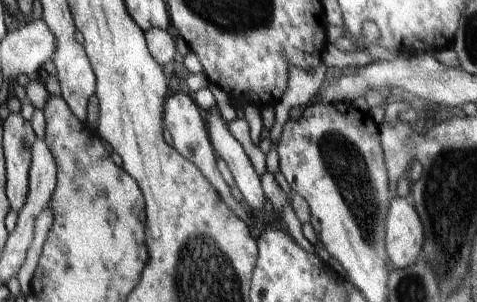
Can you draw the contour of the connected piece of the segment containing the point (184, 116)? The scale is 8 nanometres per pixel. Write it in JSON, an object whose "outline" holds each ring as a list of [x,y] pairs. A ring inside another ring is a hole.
{"outline":[[[176,92],[167,96],[163,107],[163,126],[172,135],[173,148],[182,157],[194,162],[201,172],[209,179],[212,187],[218,192],[219,198],[249,227],[252,226],[251,215],[247,213],[239,201],[234,200],[230,194],[230,188],[224,181],[217,166],[214,150],[207,132],[207,123],[204,111],[193,101],[190,94],[186,92]]]}

